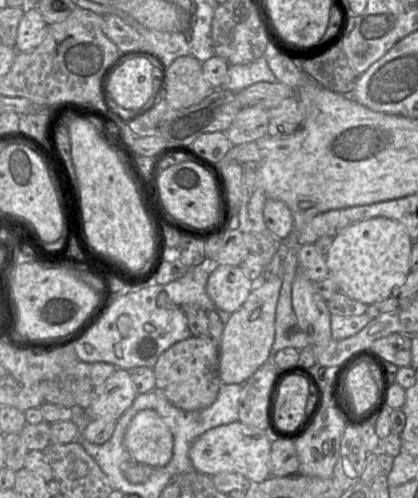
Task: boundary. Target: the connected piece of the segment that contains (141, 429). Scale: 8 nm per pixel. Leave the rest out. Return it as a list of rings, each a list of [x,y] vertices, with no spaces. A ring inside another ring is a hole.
[[[151,409],[142,410],[133,417],[124,444],[132,460],[149,467],[164,467],[173,455],[173,435]]]

